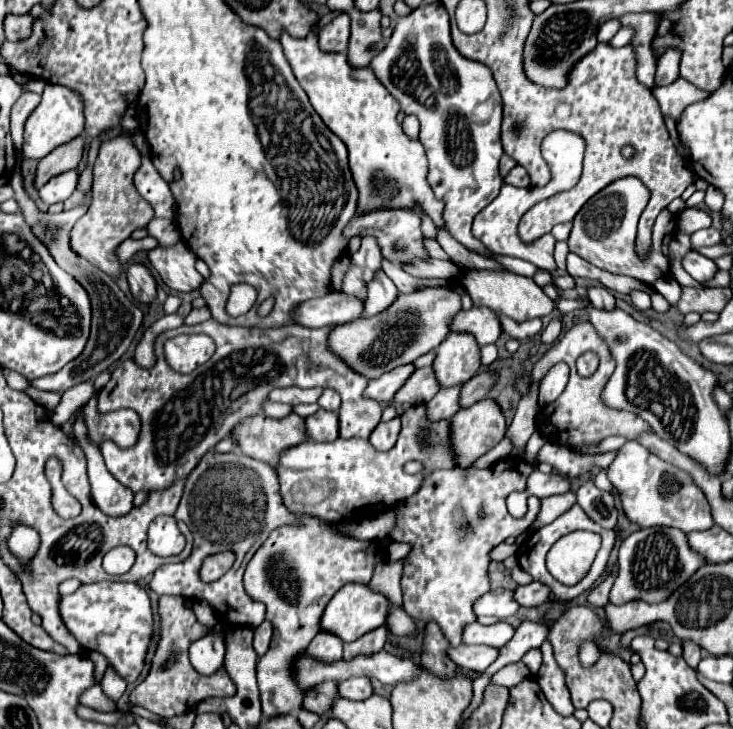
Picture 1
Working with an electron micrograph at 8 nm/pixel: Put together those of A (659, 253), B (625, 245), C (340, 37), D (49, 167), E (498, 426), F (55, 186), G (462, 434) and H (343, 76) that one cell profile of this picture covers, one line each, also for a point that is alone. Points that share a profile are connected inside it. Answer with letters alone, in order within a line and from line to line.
A B
C
D
E G
F
H

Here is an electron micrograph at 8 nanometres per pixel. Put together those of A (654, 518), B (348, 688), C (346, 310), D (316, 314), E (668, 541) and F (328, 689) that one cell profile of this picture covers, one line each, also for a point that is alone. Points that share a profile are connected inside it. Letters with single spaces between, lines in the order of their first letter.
A
B
C D
E
F

